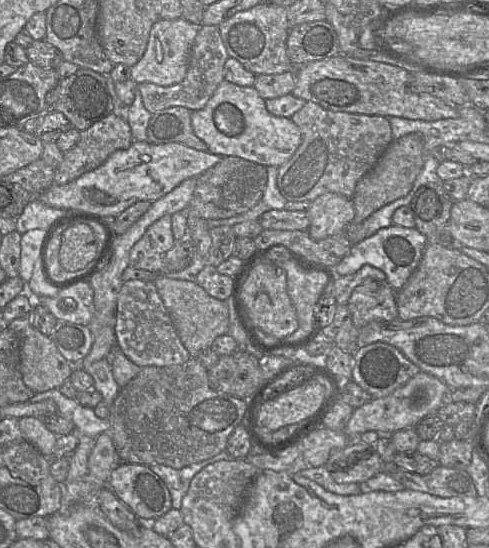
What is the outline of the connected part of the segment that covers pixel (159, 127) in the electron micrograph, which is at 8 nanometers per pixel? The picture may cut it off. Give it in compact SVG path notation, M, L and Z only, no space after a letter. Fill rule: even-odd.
M174 106L152 114L147 127L148 142L165 144L182 143L198 151L208 151L208 146L198 138L191 124L192 111Z

